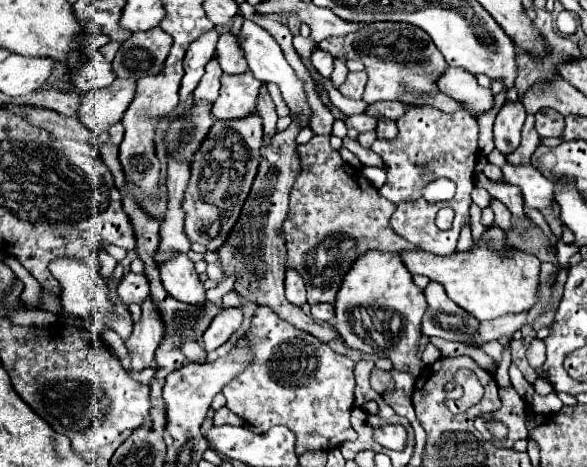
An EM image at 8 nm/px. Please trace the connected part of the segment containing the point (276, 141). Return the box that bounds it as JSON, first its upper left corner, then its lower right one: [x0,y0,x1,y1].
[217,121,337,343]

